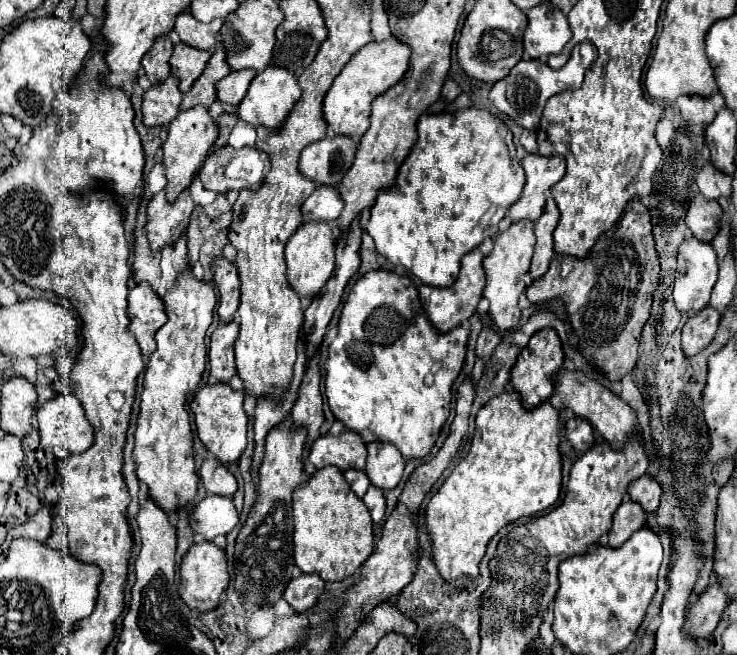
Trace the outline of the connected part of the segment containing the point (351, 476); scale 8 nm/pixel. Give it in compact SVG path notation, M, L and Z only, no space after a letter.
M348 469L348 471L344 471L344 477L358 497L362 497L366 493L366 489L370 487L370 481L368 481L366 473L360 471L360 469Z

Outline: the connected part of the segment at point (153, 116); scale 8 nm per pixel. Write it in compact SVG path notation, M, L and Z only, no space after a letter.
M170 75L164 83L144 93L142 123L146 127L170 125L172 119L178 115L180 101L182 101L182 93L178 89L178 79Z

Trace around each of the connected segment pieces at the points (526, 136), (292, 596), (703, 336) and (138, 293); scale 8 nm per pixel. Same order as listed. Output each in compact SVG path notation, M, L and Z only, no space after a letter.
M522 131L522 135L520 135L520 145L526 149L526 153L536 153L536 151L538 151L536 133L534 133L534 131Z
M302 573L300 577L296 577L288 583L288 587L284 591L284 599L296 613L306 613L308 609L312 609L316 605L322 589L324 589L324 581L320 579L320 575Z
M712 307L692 315L686 325L682 327L682 351L686 357L700 353L704 347L710 345L716 329L720 323L720 313Z
M148 283L136 285L128 295L128 329L134 333L140 351L150 355L156 349L154 333L166 323L166 311L160 297Z

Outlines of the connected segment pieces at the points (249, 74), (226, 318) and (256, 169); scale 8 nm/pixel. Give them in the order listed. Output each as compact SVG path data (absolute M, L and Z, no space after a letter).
M232 71L216 85L218 101L222 103L226 113L236 113L236 107L240 99L244 99L244 93L248 91L248 85L256 77L256 71Z
M224 257L214 259L214 285L218 291L218 317L222 323L230 323L240 303L238 269Z
M220 147L202 165L198 177L206 189L226 193L232 189L258 189L266 175L266 161L256 147Z

